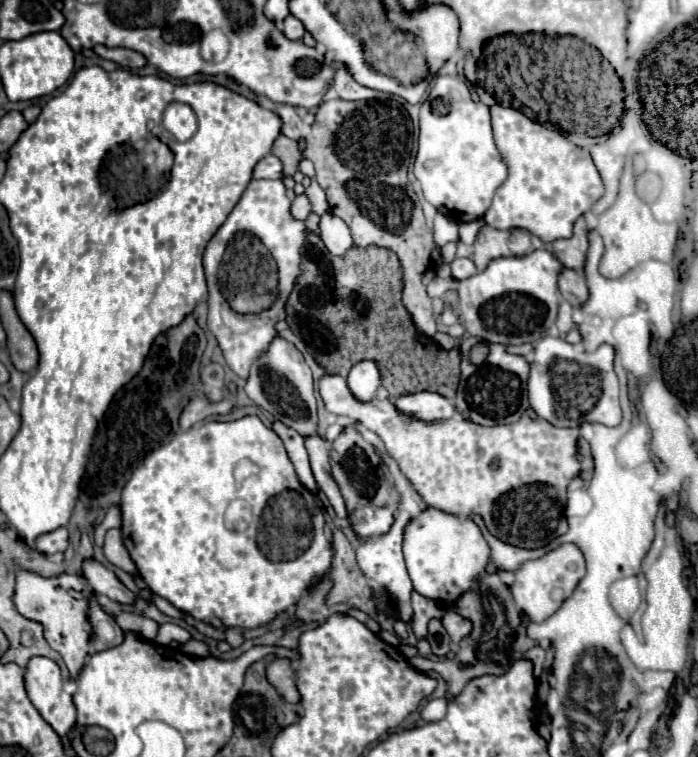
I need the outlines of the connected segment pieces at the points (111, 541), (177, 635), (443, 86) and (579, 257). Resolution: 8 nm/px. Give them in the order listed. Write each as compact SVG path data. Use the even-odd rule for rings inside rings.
M108 529L106 541L104 541L104 555L106 555L106 559L108 559L112 565L124 569L126 573L134 573L134 571L136 571L134 561L130 559L126 547L122 545L120 529Z
M168 623L166 627L160 627L158 629L158 635L156 635L156 643L158 645L170 645L172 641L178 641L178 643L184 643L190 639L190 633L178 625L172 625Z
M442 75L436 77L428 99L420 109L420 135L418 135L418 155L414 163L414 175L420 181L422 193L428 203L432 203L440 213L454 221L476 221L482 219L484 211L490 207L496 189L506 181L506 165L492 139L490 109L484 103L476 103L470 97L466 83L456 77Z
M580 217L574 225L574 235L570 239L560 239L560 241L552 241L552 253L556 255L556 259L570 269L576 269L578 273L582 273L584 269L584 255L588 249L588 227L584 217Z

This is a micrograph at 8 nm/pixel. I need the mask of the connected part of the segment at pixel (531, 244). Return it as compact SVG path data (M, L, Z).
M484 225L474 241L474 255L472 261L478 271L484 271L488 261L498 257L512 257L512 255L528 255L536 249L542 249L544 243L522 229L514 231L498 231Z

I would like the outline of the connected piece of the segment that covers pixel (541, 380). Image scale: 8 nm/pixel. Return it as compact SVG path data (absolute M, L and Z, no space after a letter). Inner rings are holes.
M542 337L536 343L534 357L530 363L528 377L528 401L530 407L538 413L538 417L546 419L556 427L580 427L584 421L602 423L608 427L616 427L622 421L622 411L618 403L618 377L614 373L614 349L610 345L600 345L596 351L586 353L576 345L566 343L560 337Z

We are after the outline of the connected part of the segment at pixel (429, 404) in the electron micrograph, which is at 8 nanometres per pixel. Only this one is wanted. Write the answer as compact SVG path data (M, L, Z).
M430 391L396 397L392 399L392 403L396 405L396 409L400 409L400 413L408 413L408 417L416 417L418 421L446 421L456 413L450 399Z

